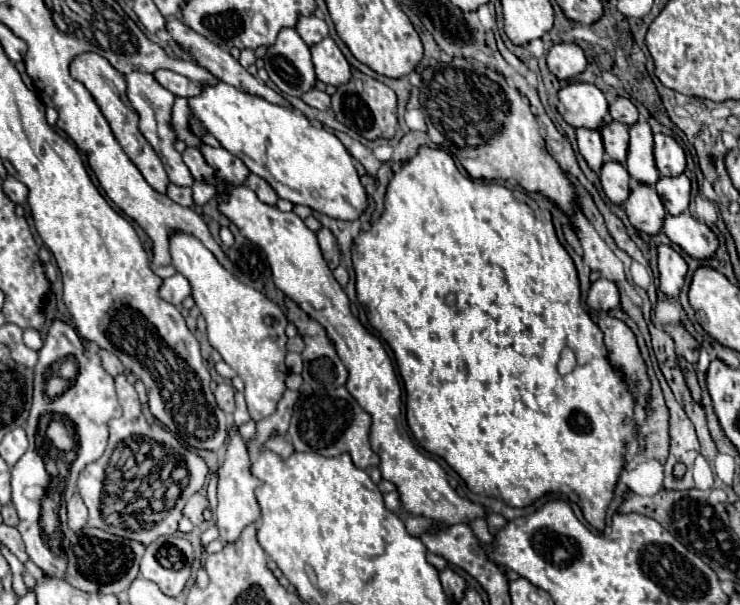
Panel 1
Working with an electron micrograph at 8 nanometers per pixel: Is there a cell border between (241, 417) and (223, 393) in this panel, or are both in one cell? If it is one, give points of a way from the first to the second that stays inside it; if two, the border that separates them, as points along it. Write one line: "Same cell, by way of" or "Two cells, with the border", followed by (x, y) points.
Two cells, with the border (231, 418), (235, 410), (234, 394), (236, 391)

